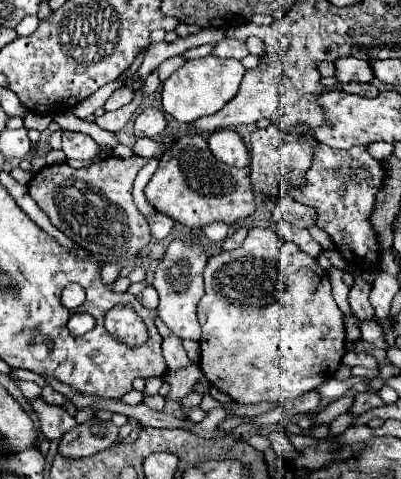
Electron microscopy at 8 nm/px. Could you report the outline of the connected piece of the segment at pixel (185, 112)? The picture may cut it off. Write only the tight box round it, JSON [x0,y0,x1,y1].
[162,55,244,123]

